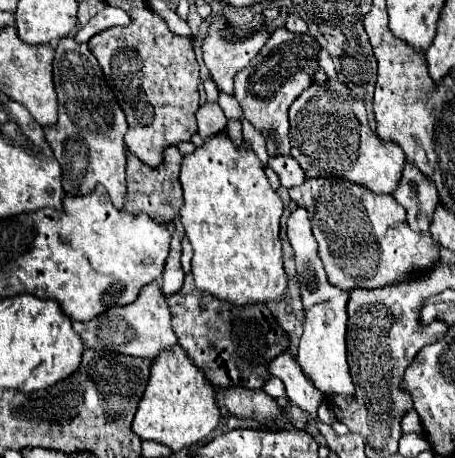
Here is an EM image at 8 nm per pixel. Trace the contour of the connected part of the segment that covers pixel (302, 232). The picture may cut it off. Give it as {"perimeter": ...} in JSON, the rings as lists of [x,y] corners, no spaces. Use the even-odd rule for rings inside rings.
{"perimeter":[[[297,208],[287,222],[287,238],[295,252],[295,266],[299,274],[299,292],[301,302],[305,310],[305,322],[303,322],[303,336],[299,342],[299,354],[297,362],[303,366],[303,372],[313,382],[315,388],[319,388],[325,396],[329,394],[353,394],[353,382],[349,376],[347,366],[347,348],[345,348],[345,334],[347,334],[347,302],[349,292],[335,288],[329,284],[323,262],[317,252],[317,240],[311,232],[311,222],[307,218],[307,210]]]}

